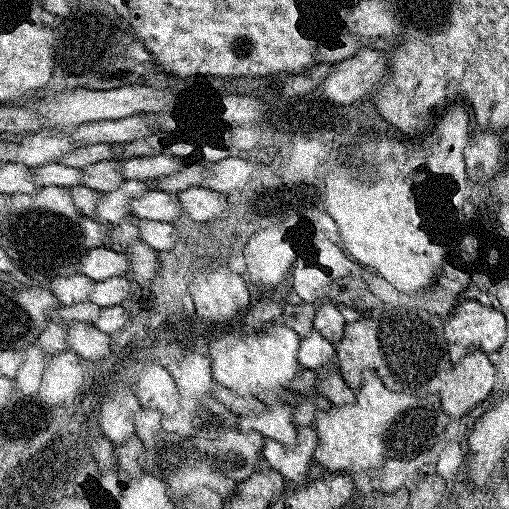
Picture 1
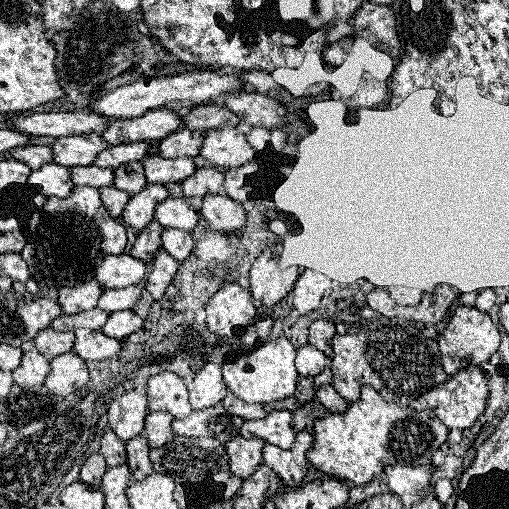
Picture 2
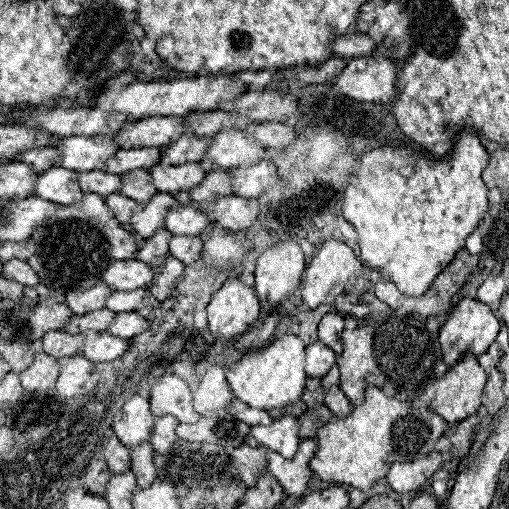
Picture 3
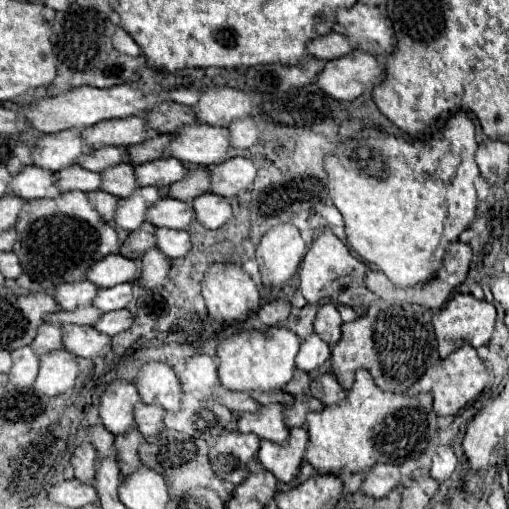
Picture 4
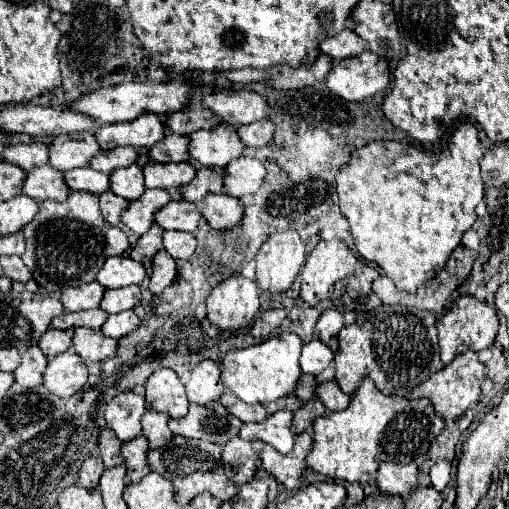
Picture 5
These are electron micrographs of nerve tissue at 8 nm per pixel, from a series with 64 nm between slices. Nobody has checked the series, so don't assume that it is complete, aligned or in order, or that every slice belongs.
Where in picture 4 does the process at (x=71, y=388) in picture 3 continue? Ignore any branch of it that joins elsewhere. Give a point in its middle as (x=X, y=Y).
(x=58, y=371)

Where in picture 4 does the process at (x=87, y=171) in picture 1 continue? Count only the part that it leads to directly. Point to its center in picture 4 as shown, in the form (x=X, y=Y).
(x=118, y=180)

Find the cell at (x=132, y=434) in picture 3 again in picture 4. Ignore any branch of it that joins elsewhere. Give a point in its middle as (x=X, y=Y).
(x=117, y=402)

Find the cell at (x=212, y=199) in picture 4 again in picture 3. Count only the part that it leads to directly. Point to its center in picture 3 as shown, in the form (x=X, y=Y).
(x=237, y=214)

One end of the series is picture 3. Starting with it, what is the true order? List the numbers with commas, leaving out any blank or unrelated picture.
3, 2, 5, 1, 4

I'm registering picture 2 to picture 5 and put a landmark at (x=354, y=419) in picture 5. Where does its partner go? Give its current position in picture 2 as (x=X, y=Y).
(x=353, y=419)

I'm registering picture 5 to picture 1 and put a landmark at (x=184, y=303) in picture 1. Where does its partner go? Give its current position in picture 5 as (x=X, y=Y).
(x=196, y=307)

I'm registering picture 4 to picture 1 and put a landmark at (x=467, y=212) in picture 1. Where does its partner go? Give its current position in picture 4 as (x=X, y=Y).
(x=480, y=211)

